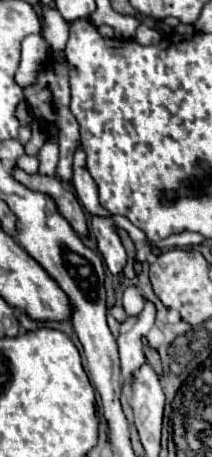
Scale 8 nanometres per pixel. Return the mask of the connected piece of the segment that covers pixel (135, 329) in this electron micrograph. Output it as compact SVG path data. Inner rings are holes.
M144 301L144 309L140 315L128 317L120 325L120 335L116 339L118 351L120 351L120 361L122 361L122 375L132 381L132 373L146 363L144 351L142 351L142 335L148 333L154 325L156 317L156 307L152 301Z

